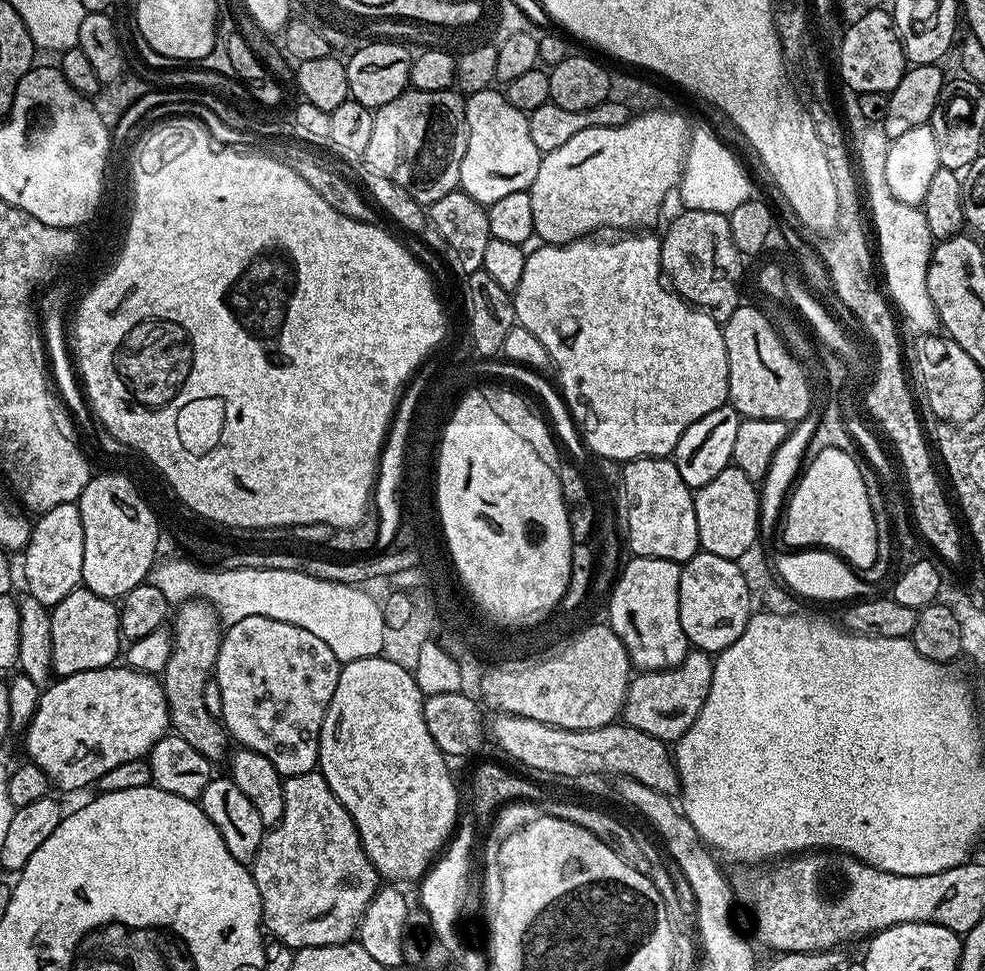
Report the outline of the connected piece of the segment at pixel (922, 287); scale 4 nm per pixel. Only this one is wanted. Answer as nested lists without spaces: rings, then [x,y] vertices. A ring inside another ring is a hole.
[[[868,126],[864,133],[860,136],[860,164],[858,160],[858,172],[862,177],[862,188],[866,193],[866,208],[870,213],[872,211],[872,222],[870,218],[870,224],[876,227],[876,244],[880,247],[880,254],[878,250],[878,268],[882,273],[884,271],[884,282],[882,280],[883,287],[886,289],[886,296],[891,303],[891,306],[899,315],[902,317],[904,315],[904,320],[909,324],[910,327],[913,328],[913,333],[916,334],[936,334],[941,331],[942,325],[940,322],[940,315],[938,314],[938,310],[934,306],[934,298],[930,298],[930,290],[926,290],[926,270],[930,264],[930,258],[932,257],[932,250],[934,247],[934,241],[932,239],[932,235],[930,234],[930,226],[926,226],[926,214],[924,213],[923,207],[907,204],[906,202],[898,202],[898,198],[894,198],[894,194],[890,194],[890,186],[886,186],[886,156],[888,154],[888,145],[890,143],[888,139],[888,135],[885,134],[883,127],[880,126]]]

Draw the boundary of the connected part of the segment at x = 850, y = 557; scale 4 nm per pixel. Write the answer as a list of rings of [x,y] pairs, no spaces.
[[[812,458],[807,470],[801,471],[801,486],[793,487],[782,516],[782,536],[792,550],[823,549],[837,554],[856,570],[865,570],[875,564],[878,538],[875,532],[874,510],[870,506],[866,482],[859,462],[853,459],[843,464],[840,460]]]

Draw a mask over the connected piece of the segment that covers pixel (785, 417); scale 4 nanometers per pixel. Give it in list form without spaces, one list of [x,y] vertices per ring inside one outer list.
[[[748,302],[723,321],[728,363],[728,403],[744,418],[774,418],[793,425],[814,407],[812,388],[791,347],[780,337],[777,325],[760,308]]]

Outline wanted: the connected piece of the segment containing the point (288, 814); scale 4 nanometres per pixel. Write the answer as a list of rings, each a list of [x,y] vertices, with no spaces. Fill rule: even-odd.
[[[313,770],[284,780],[282,818],[265,831],[264,841],[250,865],[254,886],[258,886],[262,924],[290,949],[334,946],[349,943],[357,935],[366,906],[381,887],[382,877],[364,853],[358,830],[342,802],[330,790],[326,778]]]

